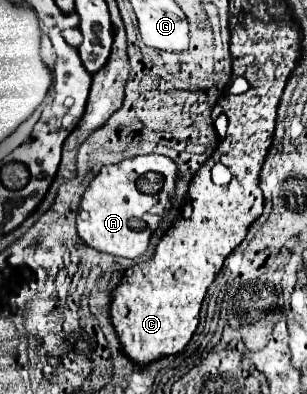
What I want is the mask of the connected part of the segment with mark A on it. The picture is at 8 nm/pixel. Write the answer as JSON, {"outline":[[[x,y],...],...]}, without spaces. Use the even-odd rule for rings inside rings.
{"outline":[[[134,156],[120,164],[104,166],[100,170],[100,174],[90,182],[88,190],[82,196],[78,220],[76,220],[78,236],[88,246],[92,246],[100,252],[106,252],[106,254],[122,256],[122,258],[138,258],[138,256],[146,254],[150,236],[156,232],[160,220],[148,222],[144,218],[144,214],[148,216],[160,198],[158,198],[158,194],[144,196],[142,192],[138,192],[136,180],[128,178],[128,174],[144,174],[148,170],[156,170],[164,176],[164,190],[168,190],[168,192],[176,190],[176,182],[180,180],[180,174],[178,174],[176,162],[170,160],[168,156]]]}

